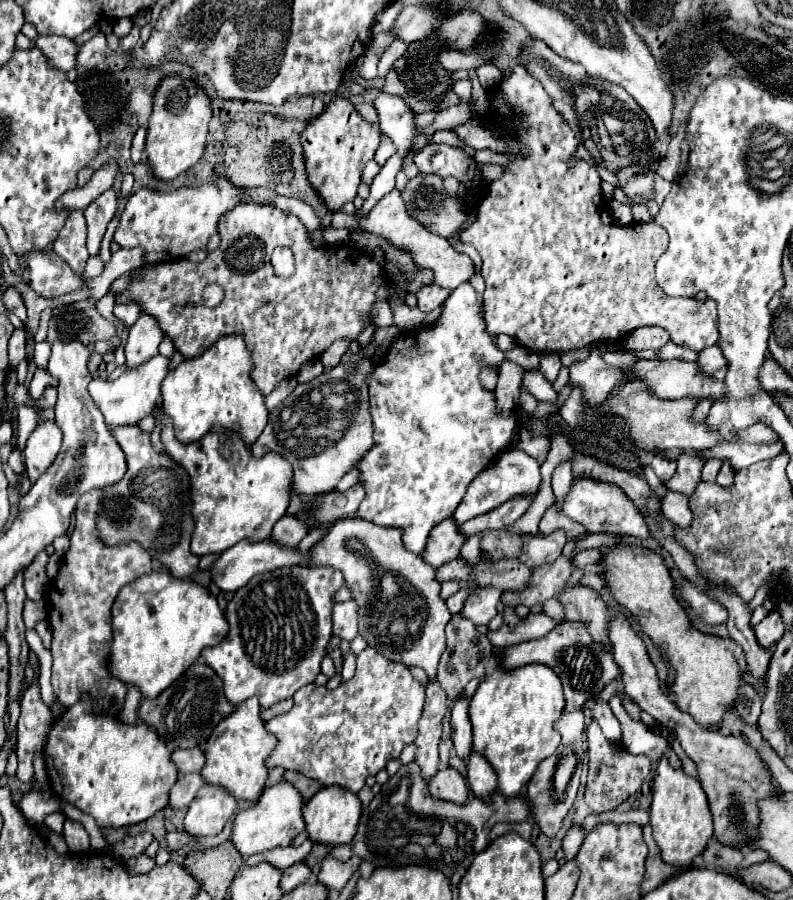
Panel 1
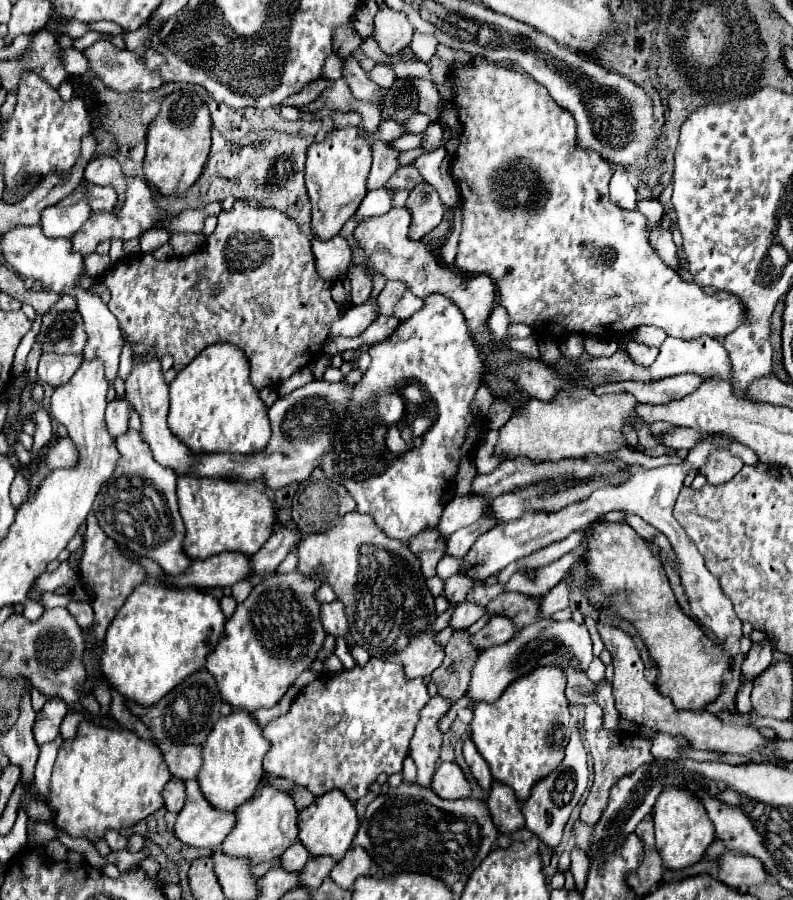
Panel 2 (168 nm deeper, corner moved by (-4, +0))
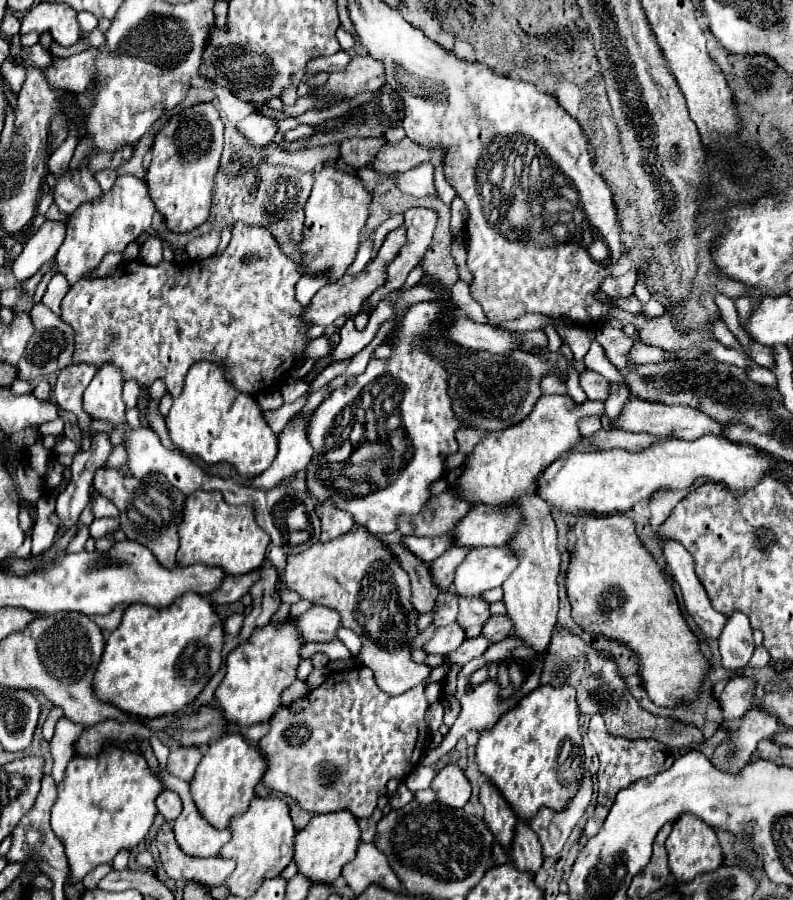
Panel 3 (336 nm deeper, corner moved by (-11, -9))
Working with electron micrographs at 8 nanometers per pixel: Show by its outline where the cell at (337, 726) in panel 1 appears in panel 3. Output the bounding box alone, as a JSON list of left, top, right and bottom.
[257,667,427,819]

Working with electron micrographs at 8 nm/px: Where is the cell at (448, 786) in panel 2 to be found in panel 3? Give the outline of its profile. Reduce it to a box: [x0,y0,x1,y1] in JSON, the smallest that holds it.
[431,765,471,809]

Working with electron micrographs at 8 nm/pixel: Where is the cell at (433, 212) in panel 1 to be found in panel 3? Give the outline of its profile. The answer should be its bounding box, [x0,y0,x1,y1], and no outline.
[367,207,437,309]

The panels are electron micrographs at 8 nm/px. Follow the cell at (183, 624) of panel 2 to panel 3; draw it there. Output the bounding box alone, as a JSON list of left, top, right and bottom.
[93,593,223,719]

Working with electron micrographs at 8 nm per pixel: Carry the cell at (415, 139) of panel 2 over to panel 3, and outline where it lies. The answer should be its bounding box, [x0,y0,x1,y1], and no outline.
[339,139,385,167]

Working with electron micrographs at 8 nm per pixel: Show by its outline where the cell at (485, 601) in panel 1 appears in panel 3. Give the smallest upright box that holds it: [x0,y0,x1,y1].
[423,623,465,655]

